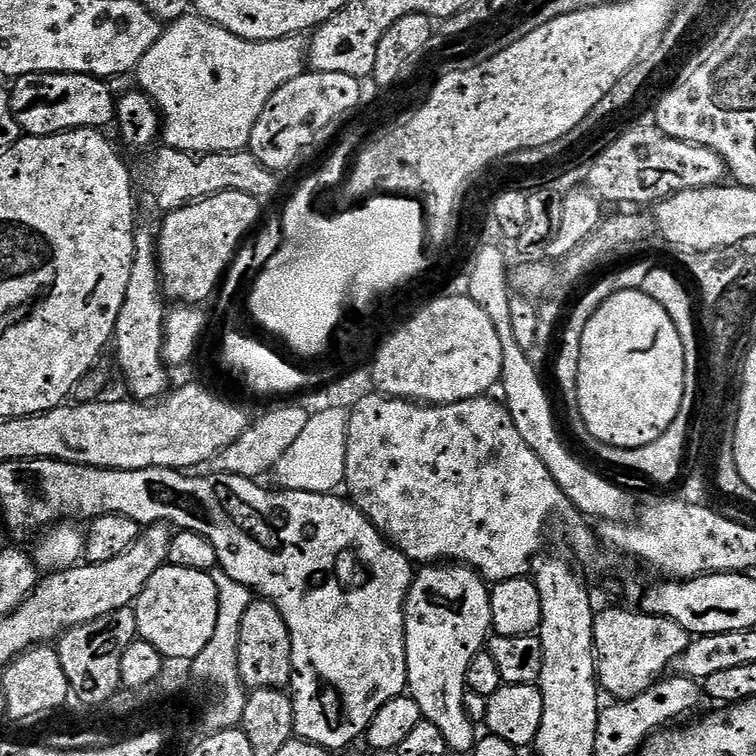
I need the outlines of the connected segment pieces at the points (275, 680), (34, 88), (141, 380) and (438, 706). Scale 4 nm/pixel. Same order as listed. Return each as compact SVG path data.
M253 599L250 610L242 618L242 634L238 638L238 670L245 688L287 689L292 682L292 647L286 618L278 614L271 600Z
M39 72L15 77L13 84L10 106L21 133L49 136L75 128L104 130L115 121L117 97L108 89L107 79L73 72Z
M141 223L134 238L134 266L126 286L126 302L118 310L114 349L116 360L124 371L124 380L133 397L141 402L155 402L169 391L168 372L164 359L164 321L166 296L160 278L158 232L155 227Z
M440 562L435 566L424 566L413 575L412 587L404 600L404 641L406 642L406 670L408 671L407 695L418 702L421 717L434 726L446 737L449 753L471 753L478 739L477 725L472 723L464 709L466 666L470 658L485 647L492 632L490 618L490 598L492 593L483 576L473 568L465 568L455 562Z

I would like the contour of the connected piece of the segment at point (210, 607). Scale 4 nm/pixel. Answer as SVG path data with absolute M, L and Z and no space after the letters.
M168 564L146 582L134 607L139 639L154 646L165 661L190 662L202 654L206 642L214 638L214 625L218 623L218 586L214 586L212 572L182 570L182 566Z

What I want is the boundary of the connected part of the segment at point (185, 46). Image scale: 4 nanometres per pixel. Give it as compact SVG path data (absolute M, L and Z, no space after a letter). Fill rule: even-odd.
M189 14L171 21L161 31L158 42L154 42L154 46L150 46L150 50L146 50L142 62L136 67L134 79L140 83L137 84L139 91L146 93L156 104L156 108L160 112L162 117L162 140L167 147L194 153L242 152L248 147L250 130L254 130L254 122L258 122L258 114L262 114L266 102L270 102L270 98L279 88L286 86L286 82L298 78L305 70L306 44L300 36L283 36L277 40L247 40L246 38L238 38L238 34L230 34L230 30L226 30L217 24L212 24L209 20L204 20L198 15Z

